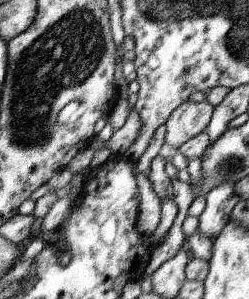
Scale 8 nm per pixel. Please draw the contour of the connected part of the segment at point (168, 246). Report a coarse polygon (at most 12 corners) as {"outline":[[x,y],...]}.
{"outline":[[170,180],[176,218],[160,246],[148,252],[144,276],[184,248],[182,222],[194,194],[190,184]]}

